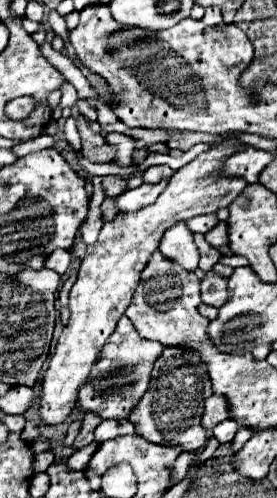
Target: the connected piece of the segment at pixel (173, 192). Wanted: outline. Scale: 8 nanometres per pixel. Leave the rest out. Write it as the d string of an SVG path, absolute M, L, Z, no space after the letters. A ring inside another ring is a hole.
M225 134L225 140L211 144L207 152L201 152L193 162L175 170L169 178L165 190L159 194L153 206L147 206L135 214L115 216L115 220L103 224L95 244L87 246L87 254L81 260L77 282L69 294L69 324L63 328L55 354L49 362L49 370L43 374L43 392L41 392L41 420L45 424L65 422L73 408L77 406L77 394L81 384L87 382L93 366L99 362L99 354L111 332L115 330L119 318L125 314L125 308L131 304L133 292L141 280L141 272L159 248L159 240L165 230L177 222L195 218L197 214L209 214L219 208L227 208L241 190L247 186L243 176L225 176L225 160L239 150L241 144L233 134Z

